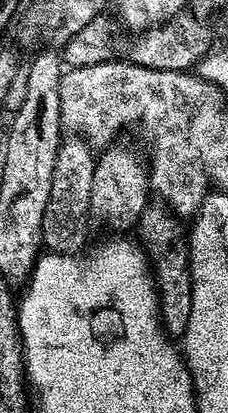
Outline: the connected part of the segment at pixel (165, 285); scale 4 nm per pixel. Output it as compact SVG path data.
M150 201L143 208L135 227L136 237L149 257L149 264L157 284L157 293L161 299L161 320L170 335L184 335L187 320L191 320L191 292L193 277L189 271L189 240L187 230L181 227L182 219L168 206L158 201Z

